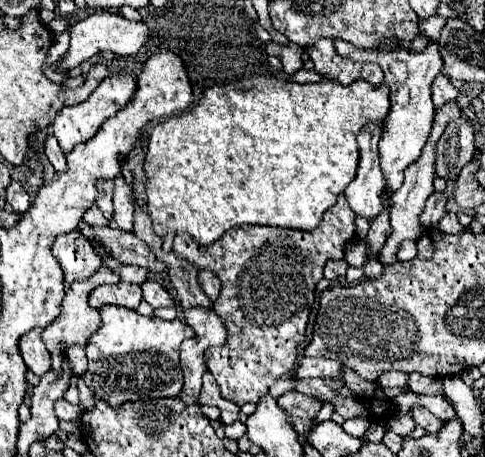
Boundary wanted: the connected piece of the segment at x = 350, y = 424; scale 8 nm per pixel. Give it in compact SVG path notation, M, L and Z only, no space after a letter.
M364 416L364 418L348 418L348 420L344 420L342 428L344 428L348 434L360 438L360 436L364 436L364 432L370 428L372 422L374 422L372 416Z

